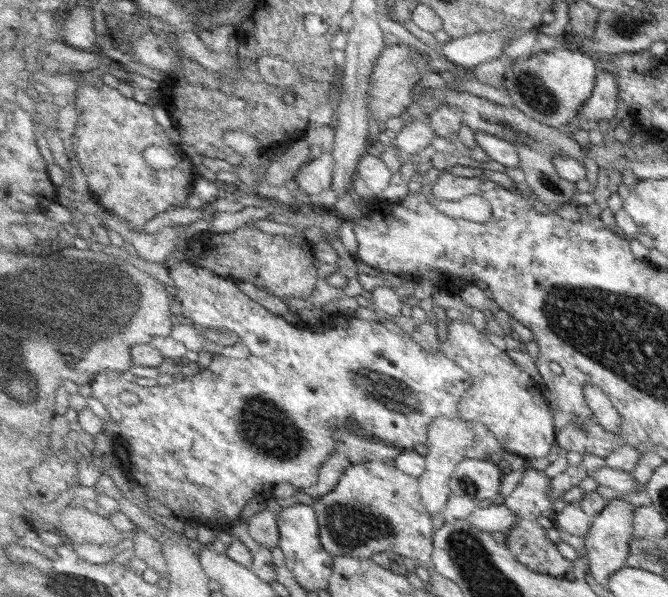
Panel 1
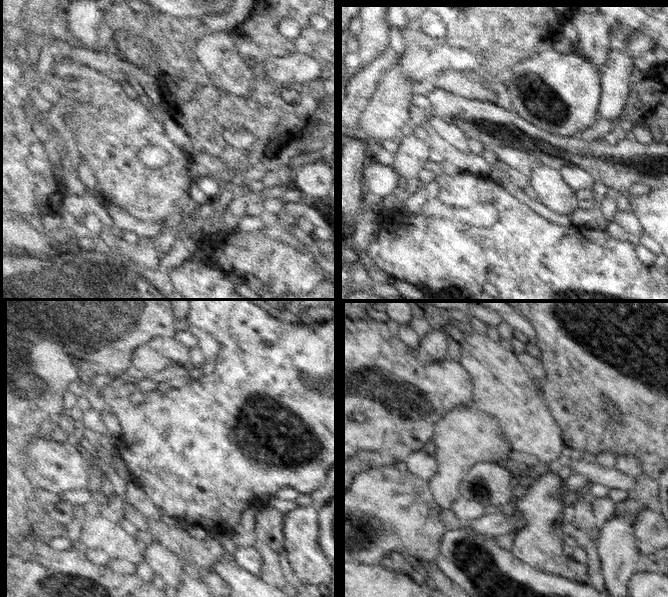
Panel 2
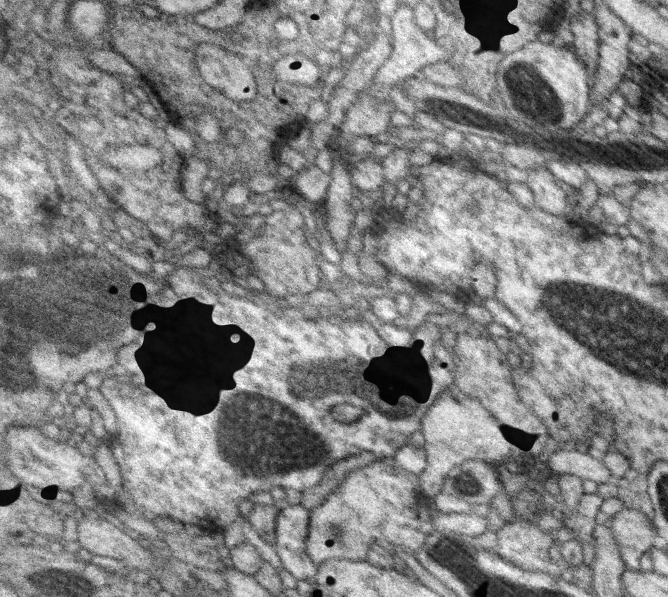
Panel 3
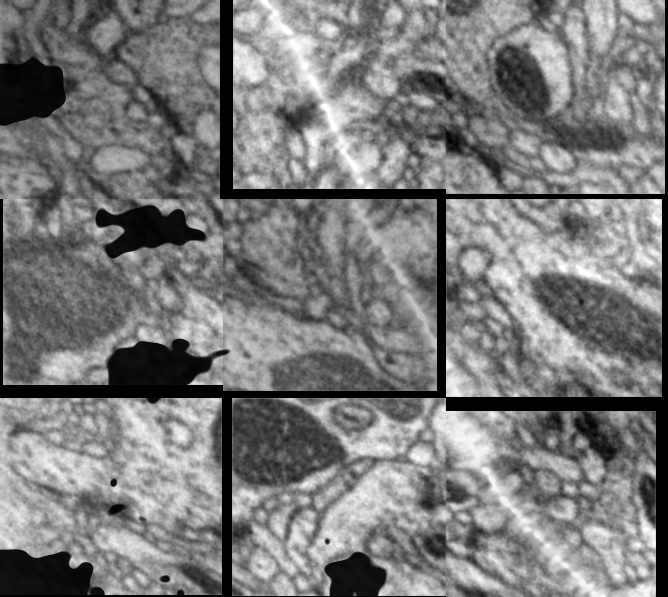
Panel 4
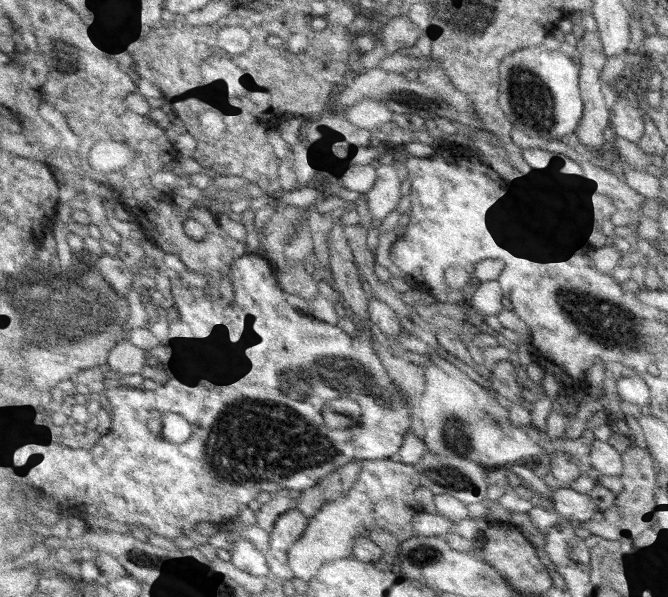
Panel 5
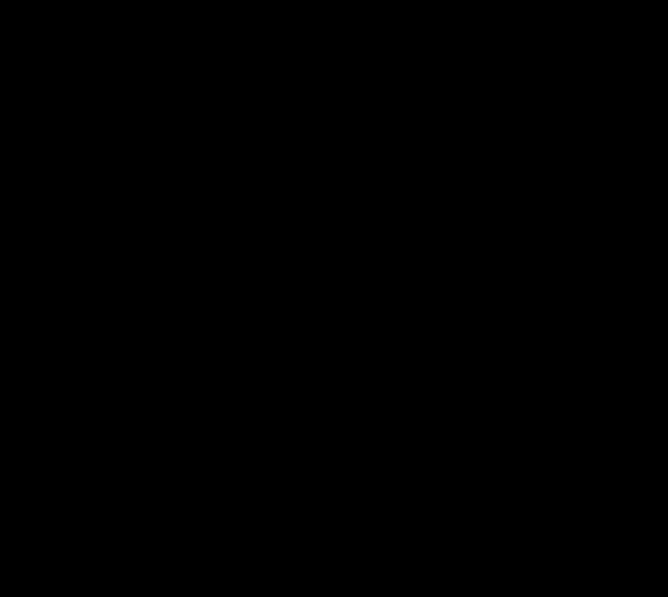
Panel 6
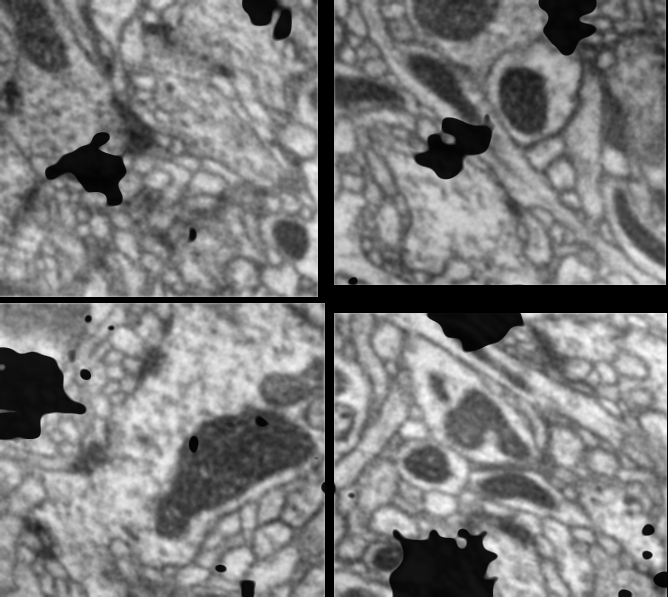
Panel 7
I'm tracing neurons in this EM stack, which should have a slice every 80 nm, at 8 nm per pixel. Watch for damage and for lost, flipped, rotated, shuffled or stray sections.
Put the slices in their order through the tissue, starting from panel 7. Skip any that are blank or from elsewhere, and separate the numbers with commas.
7, 5, 4, 3, 2, 1

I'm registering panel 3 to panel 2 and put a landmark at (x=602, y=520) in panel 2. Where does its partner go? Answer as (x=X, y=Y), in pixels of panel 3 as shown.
(x=591, y=516)

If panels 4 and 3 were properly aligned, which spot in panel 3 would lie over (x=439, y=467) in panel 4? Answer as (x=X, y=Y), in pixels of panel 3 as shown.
(x=431, y=470)

